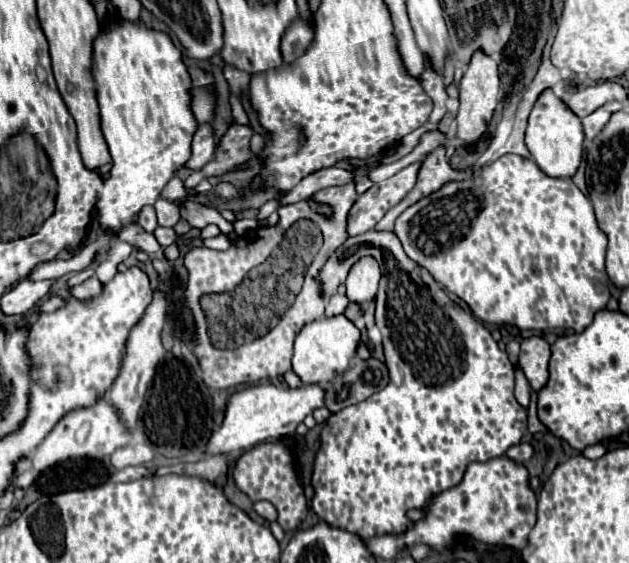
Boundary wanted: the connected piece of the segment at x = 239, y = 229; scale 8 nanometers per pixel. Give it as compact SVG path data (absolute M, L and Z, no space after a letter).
M238 219L234 223L234 230L239 236L247 235L251 231L255 231L257 227L259 227L257 221L255 219Z

